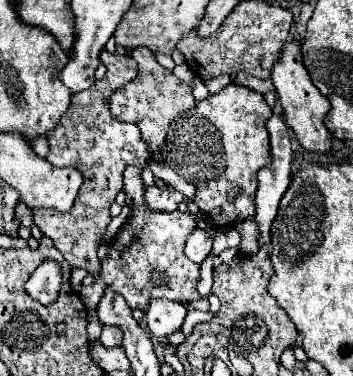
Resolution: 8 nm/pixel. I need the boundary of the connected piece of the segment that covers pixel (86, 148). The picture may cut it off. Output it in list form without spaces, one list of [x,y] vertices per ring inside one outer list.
[[[103,50],[101,62],[107,68],[107,74],[83,92],[71,96],[67,112],[61,116],[53,132],[47,132],[49,154],[47,160],[55,166],[73,166],[83,176],[81,192],[69,212],[49,212],[45,208],[33,208],[35,226],[53,240],[55,248],[65,256],[65,260],[77,268],[89,270],[93,276],[99,276],[101,262],[97,258],[97,248],[103,242],[107,224],[111,222],[109,208],[115,202],[115,196],[123,188],[123,170],[127,166],[145,168],[153,160],[149,144],[145,144],[137,124],[119,122],[109,112],[111,94],[135,78],[137,62],[125,54],[111,54]]]

